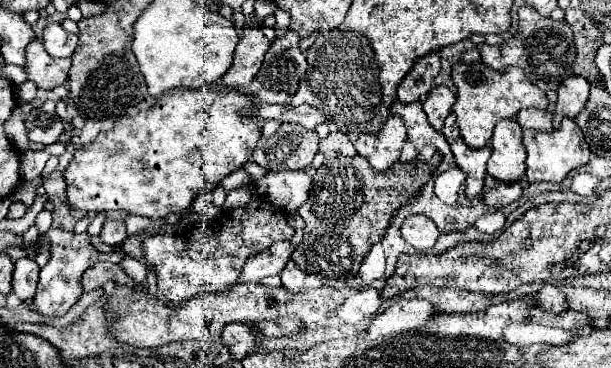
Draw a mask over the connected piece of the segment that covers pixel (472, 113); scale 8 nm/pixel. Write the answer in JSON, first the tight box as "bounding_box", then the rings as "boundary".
{"bounding_box":[451,61,549,149],"boundary":[[[481,61],[471,63],[471,65],[457,63],[451,75],[457,87],[457,103],[453,105],[453,111],[457,115],[457,125],[461,129],[465,143],[473,149],[481,149],[491,141],[493,127],[499,119],[515,117],[525,107],[547,109],[549,105],[545,93],[539,87],[535,87],[519,67],[507,67],[505,71],[493,71]]]}

